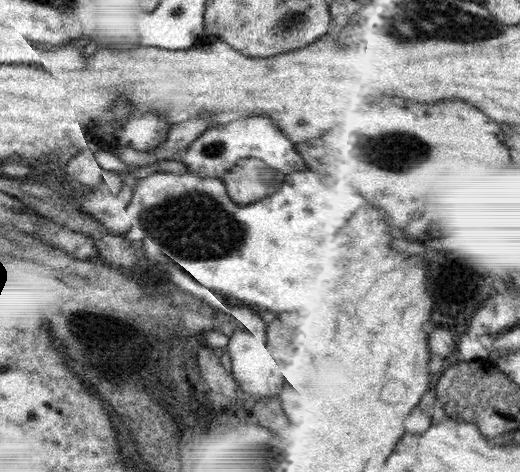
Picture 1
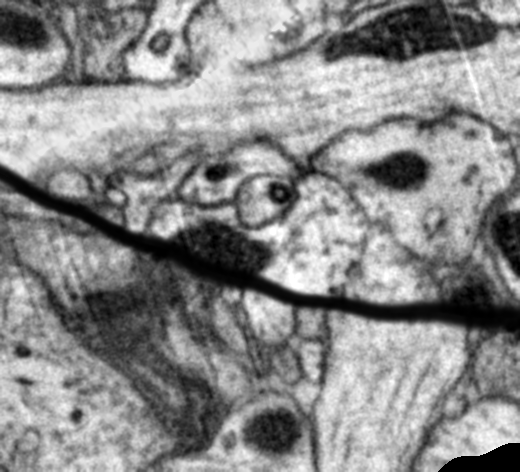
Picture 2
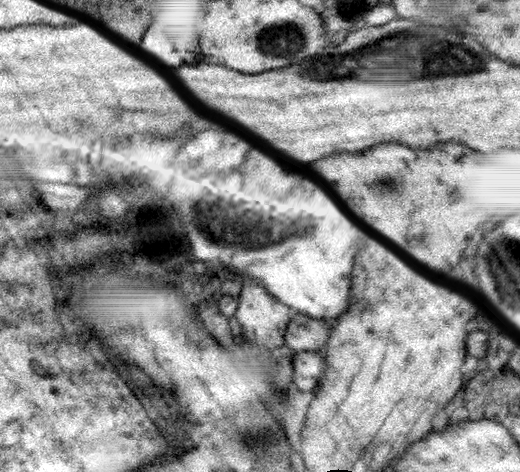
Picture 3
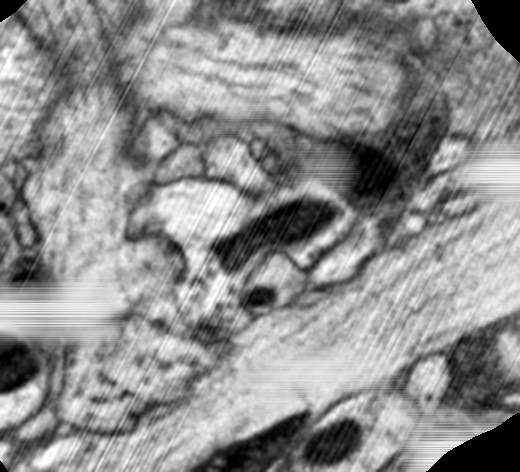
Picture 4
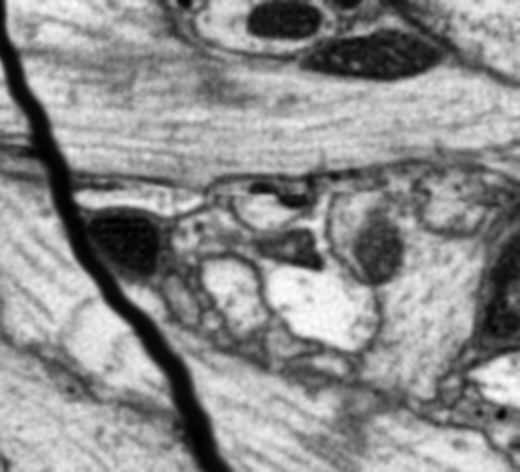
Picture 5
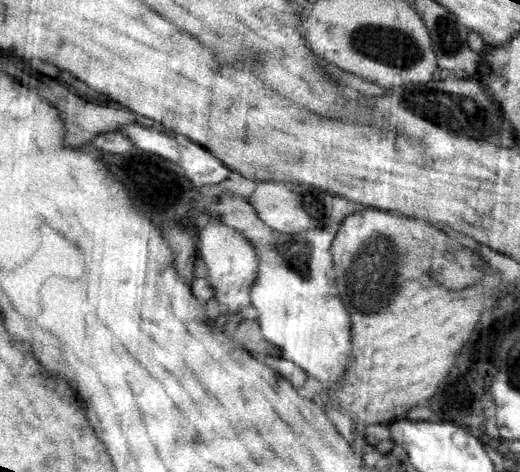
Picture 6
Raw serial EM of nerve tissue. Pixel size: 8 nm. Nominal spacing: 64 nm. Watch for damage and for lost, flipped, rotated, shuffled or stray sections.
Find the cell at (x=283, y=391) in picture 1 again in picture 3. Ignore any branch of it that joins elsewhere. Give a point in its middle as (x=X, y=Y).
(x=308, y=366)

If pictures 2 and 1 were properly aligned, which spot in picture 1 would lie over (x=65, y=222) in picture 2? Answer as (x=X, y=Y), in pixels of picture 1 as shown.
(x=63, y=244)

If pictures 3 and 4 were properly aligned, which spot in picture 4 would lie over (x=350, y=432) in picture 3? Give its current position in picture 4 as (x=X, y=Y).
(x=92, y=97)

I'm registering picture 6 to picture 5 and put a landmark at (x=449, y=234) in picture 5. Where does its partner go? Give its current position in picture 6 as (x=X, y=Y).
(x=439, y=294)

